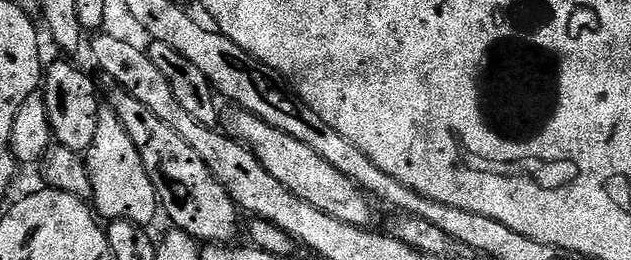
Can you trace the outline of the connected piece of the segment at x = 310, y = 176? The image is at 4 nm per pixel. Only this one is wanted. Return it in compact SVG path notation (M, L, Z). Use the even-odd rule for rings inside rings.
M236 108L234 112L235 114L227 121L228 127L226 126L230 136L247 146L251 154L259 160L261 167L265 167L265 171L269 171L269 175L277 179L277 183L289 187L289 191L297 195L297 199L305 199L305 203L313 203L317 211L325 211L325 215L333 215L333 219L341 219L341 223L349 223L362 229L372 224L372 202L367 194L348 177L341 175L337 167L325 163L325 159L321 159L321 155L317 155L313 147L305 147L305 143L293 139L293 135L285 135L285 131L277 131L277 127L269 127L269 123L265 123L257 115L247 113L240 108Z

